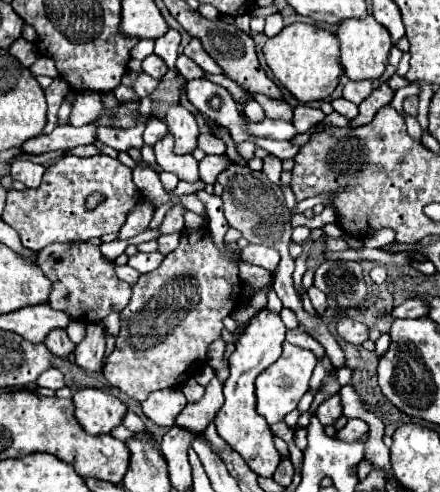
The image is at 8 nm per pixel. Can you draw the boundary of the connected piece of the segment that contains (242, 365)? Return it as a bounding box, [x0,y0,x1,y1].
[215,310,285,476]

